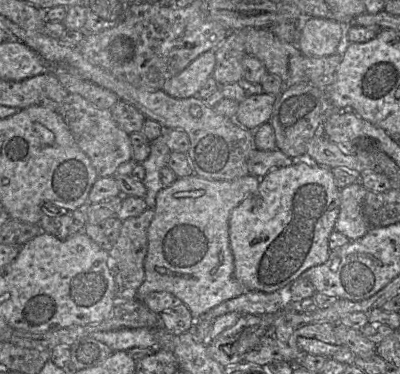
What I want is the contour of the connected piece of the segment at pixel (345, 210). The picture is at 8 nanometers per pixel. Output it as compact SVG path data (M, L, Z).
M355 182L340 191L340 212L334 230L342 233L350 241L364 236L372 226L362 211L368 190L360 182Z

